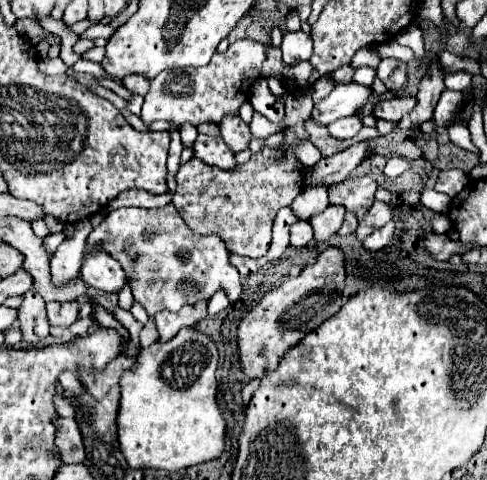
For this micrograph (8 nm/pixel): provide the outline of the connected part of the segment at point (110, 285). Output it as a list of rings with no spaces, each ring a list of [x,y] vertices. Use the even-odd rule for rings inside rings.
[[[95,247],[83,257],[81,281],[105,293],[119,293],[119,289],[125,285],[125,275],[119,261],[115,261],[107,251],[103,251],[103,247]]]

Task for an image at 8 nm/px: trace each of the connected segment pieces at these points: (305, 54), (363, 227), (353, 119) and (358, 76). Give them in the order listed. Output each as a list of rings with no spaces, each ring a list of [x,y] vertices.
[[[285,31],[281,51],[283,51],[285,63],[297,63],[297,61],[309,59],[313,53],[311,35],[307,35],[303,31]]]
[[[373,203],[369,215],[365,215],[361,221],[359,221],[359,227],[357,227],[357,237],[363,241],[367,235],[371,235],[375,229],[383,227],[385,223],[389,223],[393,219],[393,205],[391,203]]]
[[[349,115],[349,117],[343,117],[343,119],[337,119],[335,123],[327,125],[327,129],[331,131],[333,137],[337,139],[347,139],[347,137],[353,137],[357,135],[357,131],[363,127],[363,121],[359,115]]]
[[[362,66],[356,69],[352,82],[361,83],[361,85],[365,85],[366,87],[372,87],[375,77],[375,69],[369,66]]]

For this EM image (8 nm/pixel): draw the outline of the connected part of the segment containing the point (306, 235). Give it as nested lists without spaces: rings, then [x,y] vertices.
[[[297,221],[291,225],[291,245],[293,247],[307,247],[313,239],[313,231],[309,221]]]

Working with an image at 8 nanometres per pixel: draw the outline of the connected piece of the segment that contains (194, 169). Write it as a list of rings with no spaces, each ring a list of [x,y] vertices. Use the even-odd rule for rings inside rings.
[[[303,123],[285,129],[285,141],[279,149],[265,147],[263,151],[251,155],[245,165],[237,165],[227,171],[191,157],[177,173],[177,191],[171,203],[195,233],[219,235],[229,253],[247,257],[265,255],[271,243],[271,227],[277,211],[291,205],[305,187],[305,169],[291,151],[291,143],[299,137],[307,137]]]

